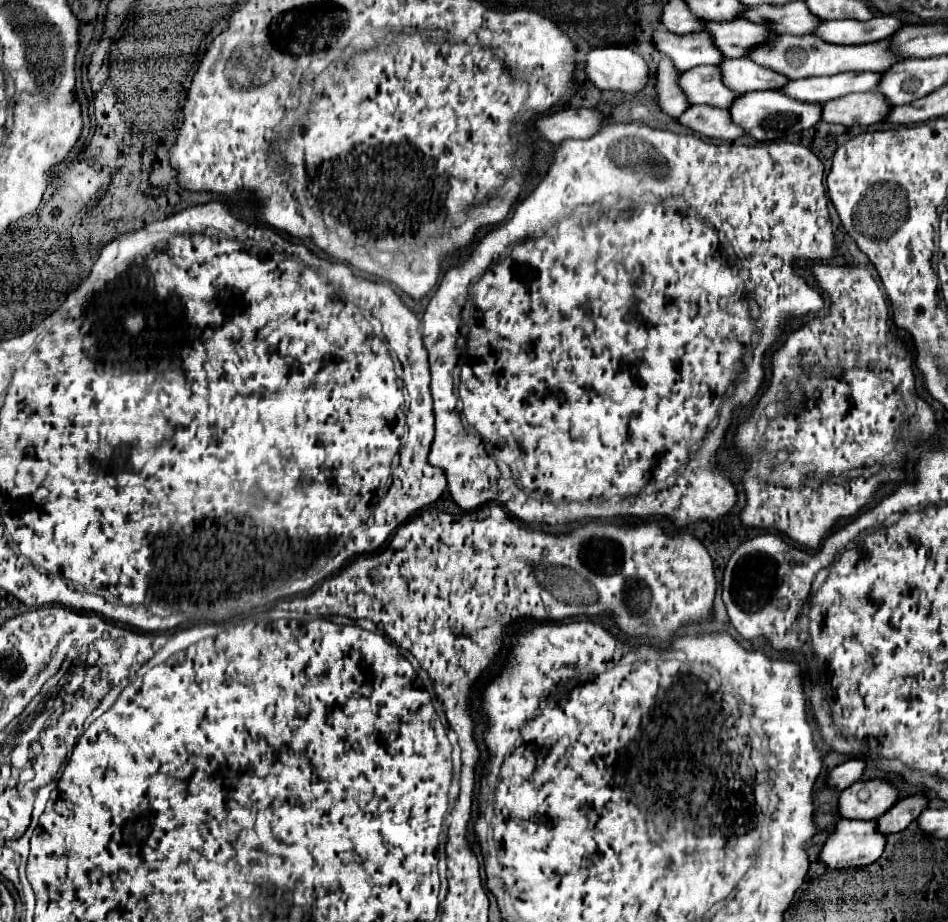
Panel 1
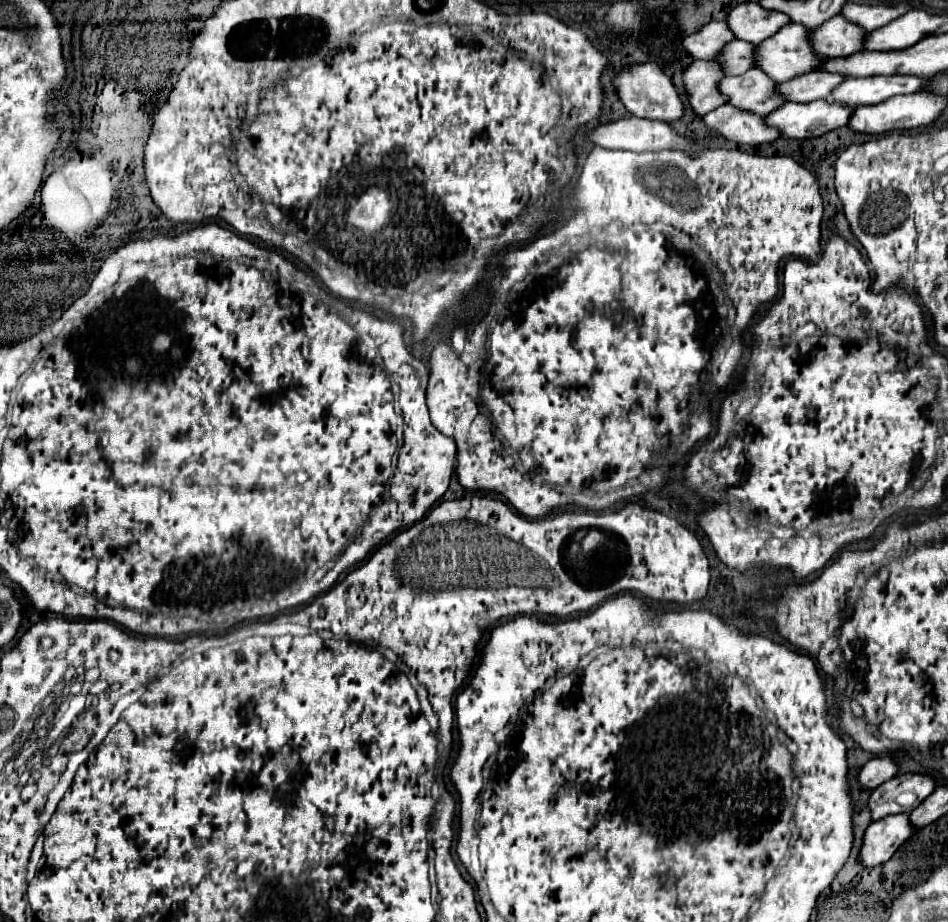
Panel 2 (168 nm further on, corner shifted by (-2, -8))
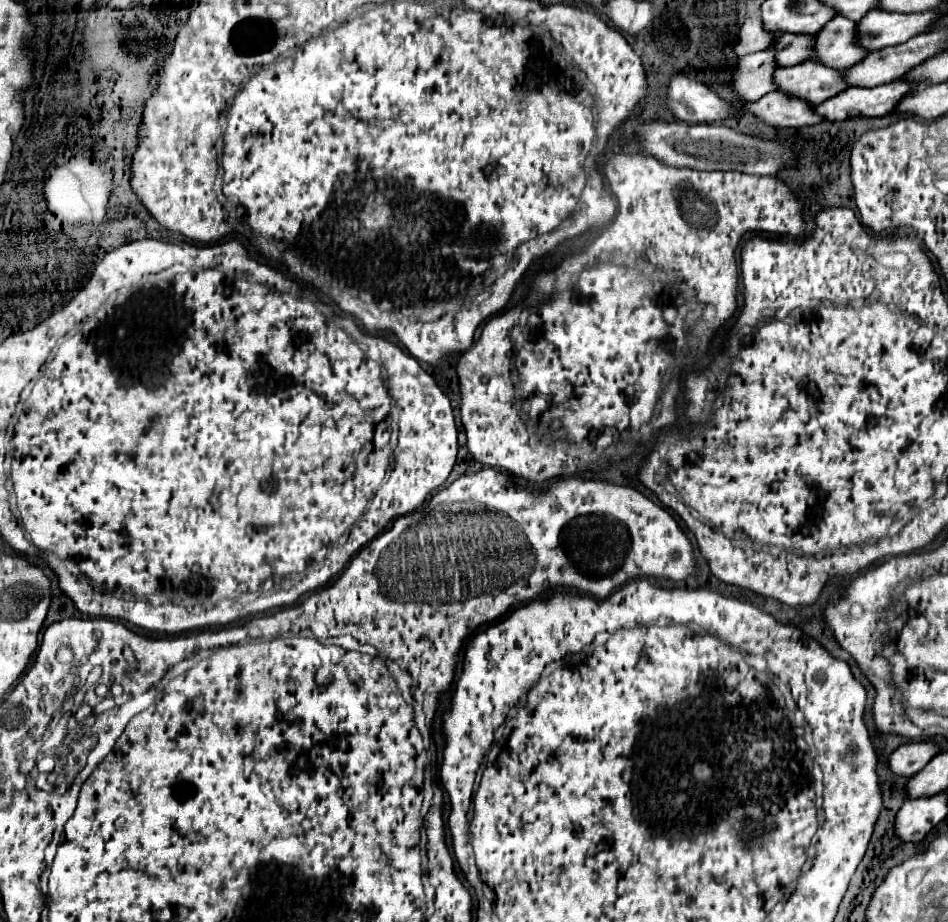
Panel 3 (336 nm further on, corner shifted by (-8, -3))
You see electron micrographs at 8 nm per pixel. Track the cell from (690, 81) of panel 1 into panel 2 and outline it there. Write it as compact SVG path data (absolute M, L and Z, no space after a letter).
M758 68L748 70L740 76L726 76L720 82L720 90L730 96L728 104L762 116L768 116L778 106L786 104L786 100L776 92L776 86L778 84Z

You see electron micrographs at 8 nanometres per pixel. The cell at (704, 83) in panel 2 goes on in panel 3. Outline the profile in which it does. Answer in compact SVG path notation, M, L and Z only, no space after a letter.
M760 51L748 57L738 57L732 69L734 75L728 81L728 87L742 101L756 101L764 93L770 93L776 89L772 83L774 69L776 65L774 65L772 51Z

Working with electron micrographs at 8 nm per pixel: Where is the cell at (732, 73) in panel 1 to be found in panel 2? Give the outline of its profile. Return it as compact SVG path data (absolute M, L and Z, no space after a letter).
M818 70L814 74L804 74L802 78L794 78L794 82L778 84L778 94L790 102L812 102L820 98L828 98L830 92L840 86L848 76L840 72Z

